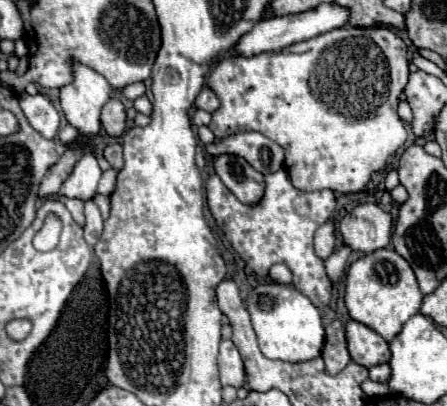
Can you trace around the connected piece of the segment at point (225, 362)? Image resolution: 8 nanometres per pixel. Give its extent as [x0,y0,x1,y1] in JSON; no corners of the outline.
[218,339,244,387]

